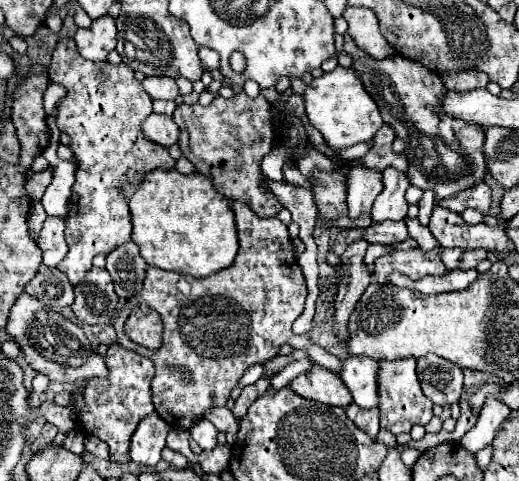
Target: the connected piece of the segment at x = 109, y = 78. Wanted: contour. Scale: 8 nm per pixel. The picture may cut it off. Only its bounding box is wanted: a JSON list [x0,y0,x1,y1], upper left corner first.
[48,37,174,285]

